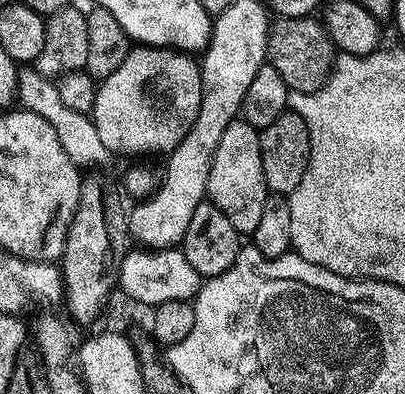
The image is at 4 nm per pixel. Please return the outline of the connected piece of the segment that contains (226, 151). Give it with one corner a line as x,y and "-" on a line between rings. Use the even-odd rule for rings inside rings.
236,122
225,126
221,142
218,143
215,156
211,160
210,176
207,179
207,196
212,204
227,216
227,220
231,219
231,215
239,208
251,208
251,200
255,200
255,204
259,204
259,215
262,215
264,202
267,200
268,196
259,196
259,192
269,192
269,189
264,178
259,138
259,128
256,124

